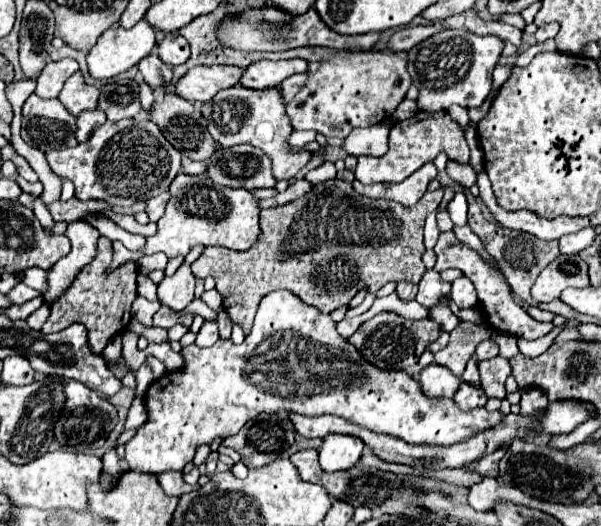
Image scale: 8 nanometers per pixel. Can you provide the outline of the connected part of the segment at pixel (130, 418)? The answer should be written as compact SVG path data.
M136 396L128 411L127 419L124 424L124 430L140 427L147 420L147 411L145 410L144 398Z

